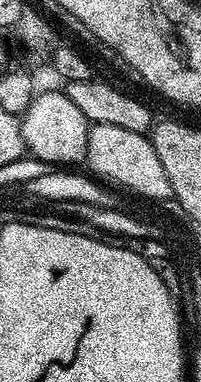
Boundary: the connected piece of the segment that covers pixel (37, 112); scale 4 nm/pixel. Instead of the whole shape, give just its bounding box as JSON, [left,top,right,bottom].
[21,92,91,167]

